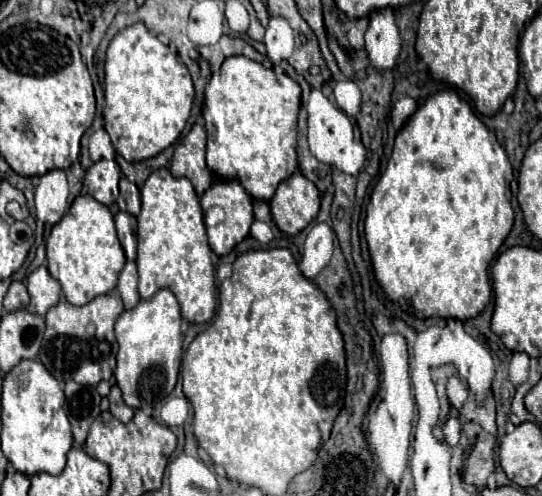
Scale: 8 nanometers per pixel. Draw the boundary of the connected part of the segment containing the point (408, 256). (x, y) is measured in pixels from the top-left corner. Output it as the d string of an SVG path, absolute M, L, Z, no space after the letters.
M452 89L428 97L398 131L388 167L366 207L364 233L368 251L374 277L386 297L400 305L400 309L410 309L418 319L438 315L468 321L480 315L492 297L490 261L514 225L514 210L510 205L513 179L506 151L496 135L476 117L466 99Z

